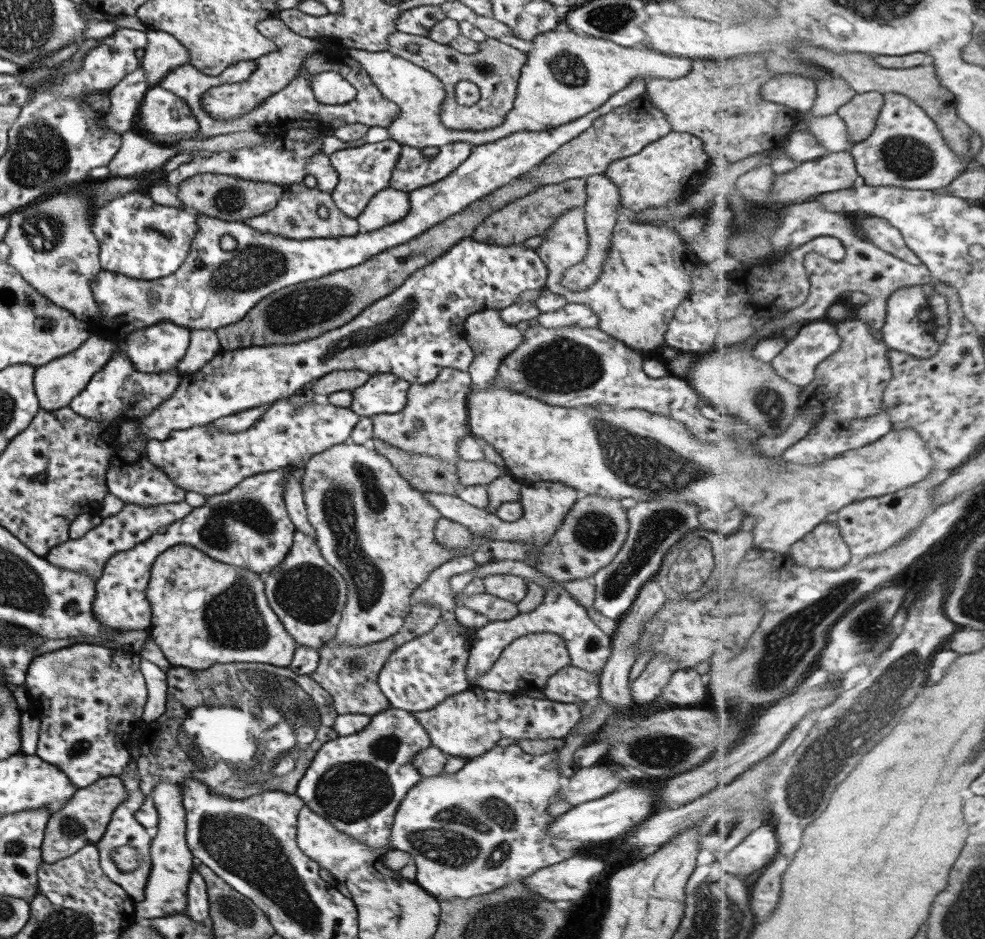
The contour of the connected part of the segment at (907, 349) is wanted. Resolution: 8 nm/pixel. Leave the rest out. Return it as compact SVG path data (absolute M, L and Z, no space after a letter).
M924 285L904 287L897 290L889 300L888 318L884 326L885 341L894 350L910 354L918 359L934 358L941 351L941 344L934 333L939 327L931 305L931 299L924 292Z

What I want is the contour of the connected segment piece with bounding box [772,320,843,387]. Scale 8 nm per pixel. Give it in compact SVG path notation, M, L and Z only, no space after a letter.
M829 320L805 323L799 334L789 341L789 345L774 360L775 369L784 378L798 386L807 387L817 378L817 370L821 364L842 348L842 337L836 324Z

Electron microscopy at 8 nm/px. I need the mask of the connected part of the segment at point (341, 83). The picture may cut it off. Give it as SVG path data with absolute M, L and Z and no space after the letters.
M326 71L309 77L316 100L322 104L346 104L357 95L353 87L339 72Z

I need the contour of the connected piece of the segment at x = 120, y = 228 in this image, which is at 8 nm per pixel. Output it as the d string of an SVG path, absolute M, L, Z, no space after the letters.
M142 190L95 205L91 231L100 243L101 270L130 278L154 280L173 275L188 257L193 238L199 231L197 212L156 204Z

